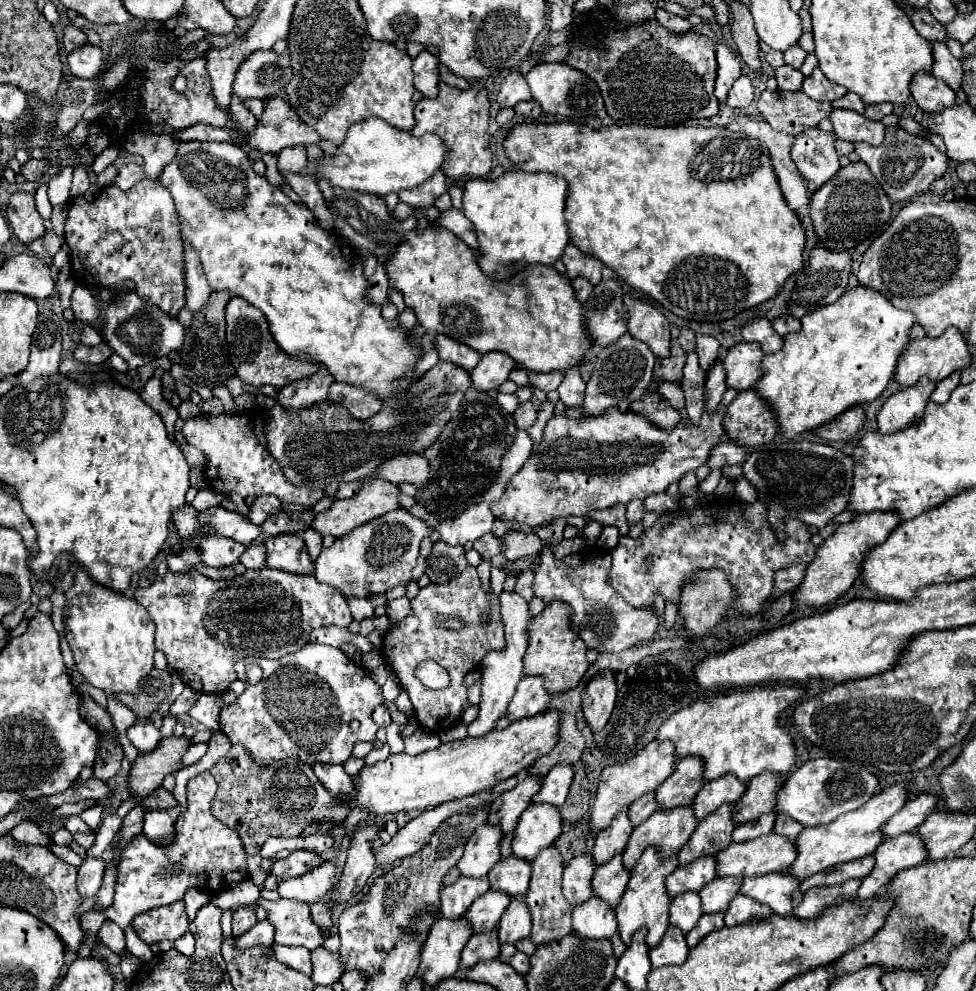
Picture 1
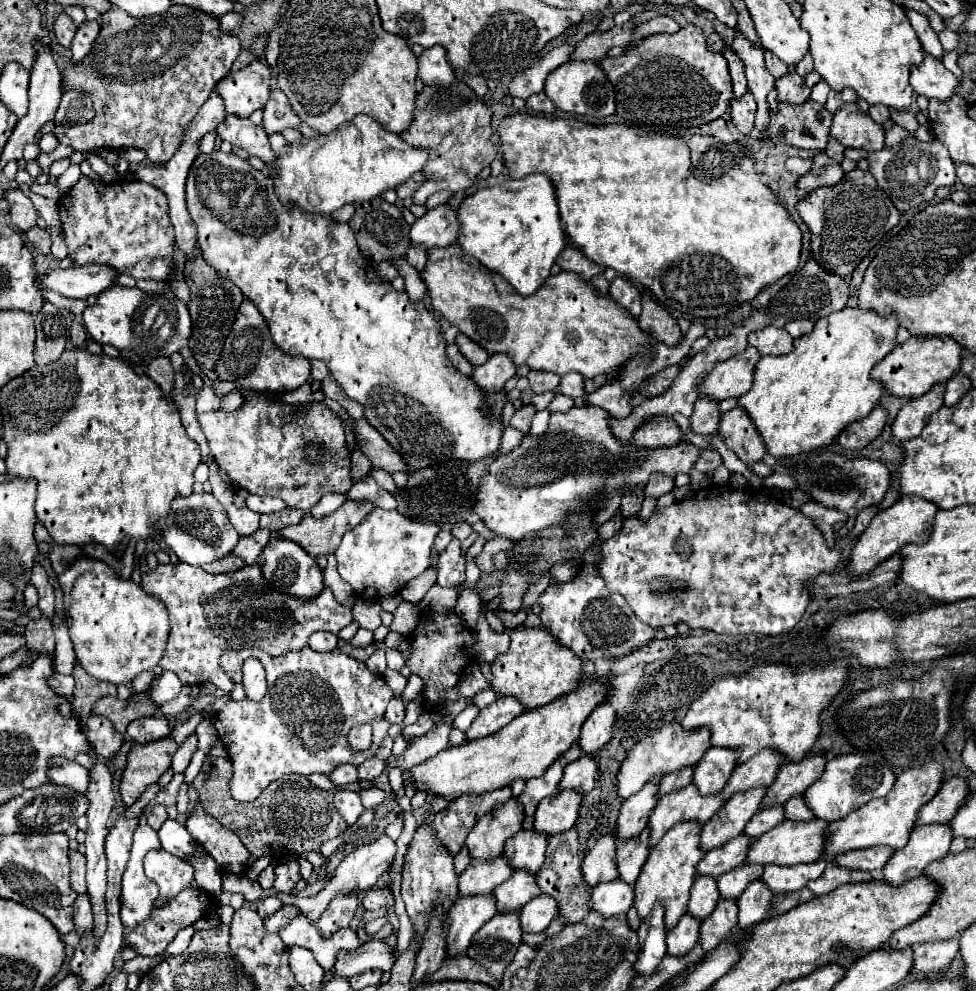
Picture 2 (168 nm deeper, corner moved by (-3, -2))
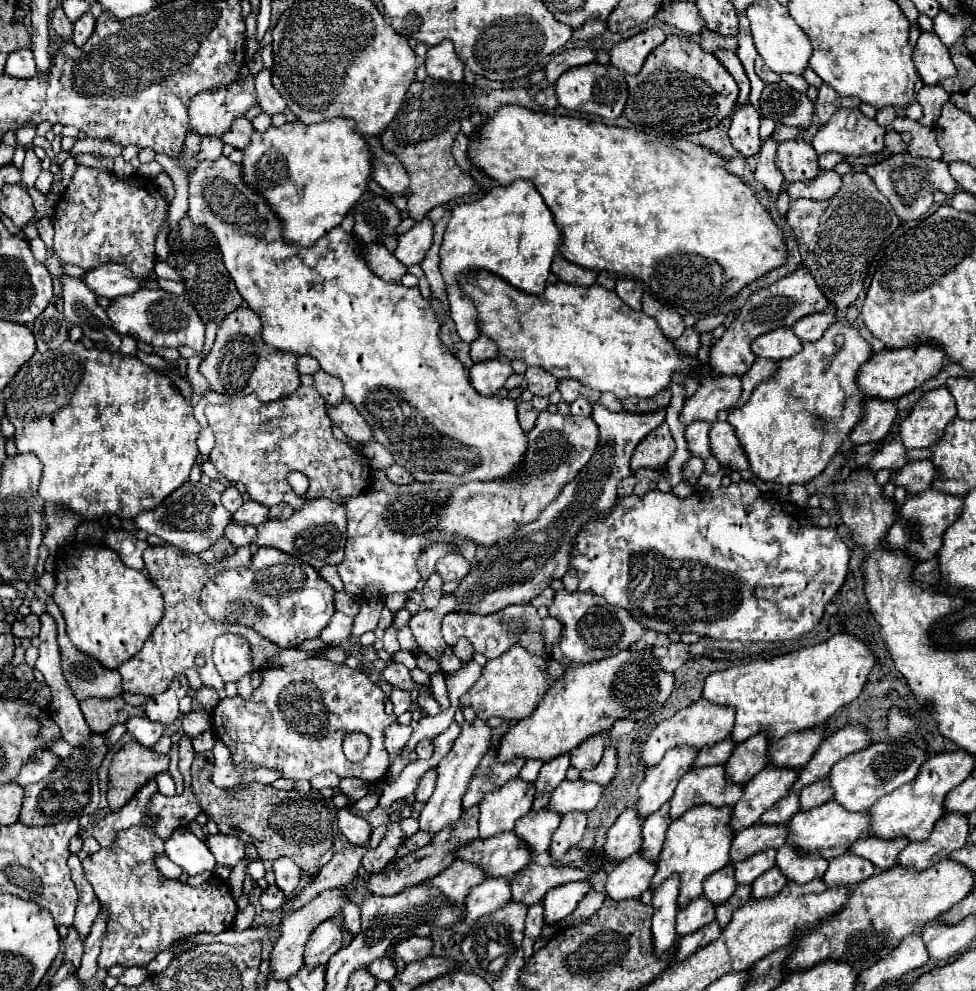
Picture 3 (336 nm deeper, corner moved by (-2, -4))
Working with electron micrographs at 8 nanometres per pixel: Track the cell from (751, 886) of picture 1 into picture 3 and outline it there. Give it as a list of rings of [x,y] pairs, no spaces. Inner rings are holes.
[[[783,845],[777,849],[777,869],[785,875],[787,881],[801,885],[813,879],[821,879],[827,871],[827,859],[799,857],[795,849],[791,849],[791,845]]]

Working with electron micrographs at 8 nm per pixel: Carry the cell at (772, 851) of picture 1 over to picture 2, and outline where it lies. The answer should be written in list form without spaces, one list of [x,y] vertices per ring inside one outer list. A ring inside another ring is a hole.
[[[784,819],[780,825],[776,825],[772,831],[764,833],[750,845],[750,853],[746,863],[778,863],[778,865],[798,865],[798,863],[814,863],[824,857],[824,843],[826,843],[826,831],[830,823],[824,823],[824,819],[810,819],[808,823],[792,823]]]

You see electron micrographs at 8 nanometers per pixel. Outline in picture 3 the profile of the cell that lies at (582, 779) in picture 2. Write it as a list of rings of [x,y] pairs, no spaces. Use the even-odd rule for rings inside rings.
[[[605,747],[601,763],[595,769],[591,769],[591,771],[581,771],[581,779],[583,781],[593,781],[593,783],[599,783],[599,785],[607,785],[613,779],[615,769],[617,769],[615,749],[613,747]]]

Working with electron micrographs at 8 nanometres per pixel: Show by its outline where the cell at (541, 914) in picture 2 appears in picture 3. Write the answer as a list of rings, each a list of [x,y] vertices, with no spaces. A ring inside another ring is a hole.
[[[587,881],[567,883],[567,885],[559,885],[555,889],[549,889],[541,901],[545,923],[553,925],[553,923],[559,923],[565,917],[569,917],[587,891],[589,891]]]

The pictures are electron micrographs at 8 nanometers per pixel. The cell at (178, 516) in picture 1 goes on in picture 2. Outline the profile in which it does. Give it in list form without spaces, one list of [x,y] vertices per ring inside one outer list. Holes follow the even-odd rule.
[[[206,491],[192,493],[188,497],[176,497],[168,515],[164,519],[158,519],[154,529],[162,541],[166,541],[166,545],[178,555],[178,559],[190,565],[206,565],[220,557],[226,557],[232,553],[238,541],[238,533],[232,527],[228,513],[216,501],[216,497]]]

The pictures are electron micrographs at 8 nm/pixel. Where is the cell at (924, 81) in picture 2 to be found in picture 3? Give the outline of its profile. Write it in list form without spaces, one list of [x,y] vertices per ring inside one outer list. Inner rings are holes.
[[[935,33],[919,35],[913,63],[915,63],[917,73],[925,85],[937,85],[945,77],[957,75],[957,69],[951,63],[947,47],[939,41],[939,37]]]

